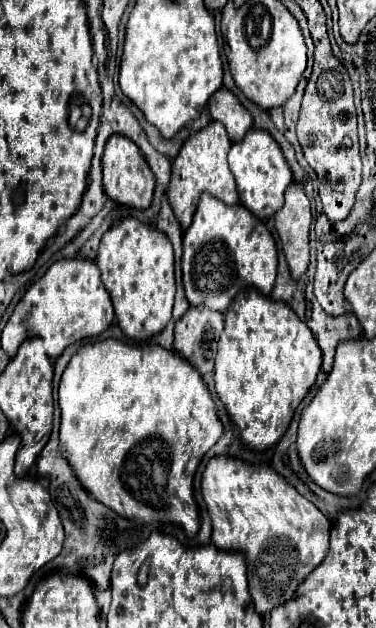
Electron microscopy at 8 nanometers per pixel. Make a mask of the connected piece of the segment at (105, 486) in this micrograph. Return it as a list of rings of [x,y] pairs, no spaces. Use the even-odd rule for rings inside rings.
[[[104,339],[94,345],[82,345],[74,353],[62,375],[58,395],[62,411],[60,455],[72,465],[82,487],[126,519],[178,523],[188,537],[194,537],[200,521],[192,495],[192,479],[204,453],[222,435],[222,423],[200,373],[184,357],[164,347],[136,347],[118,339]]]

